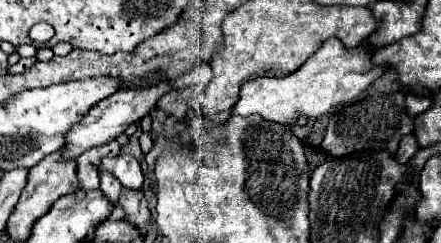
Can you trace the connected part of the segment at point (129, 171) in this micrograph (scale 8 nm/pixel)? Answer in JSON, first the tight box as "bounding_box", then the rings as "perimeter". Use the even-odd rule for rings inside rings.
{"bounding_box":[100,155,142,189],"perimeter":[[[116,155],[116,157],[104,157],[100,161],[100,173],[106,171],[114,175],[126,189],[140,189],[142,187],[142,169],[140,163],[132,155]]]}

